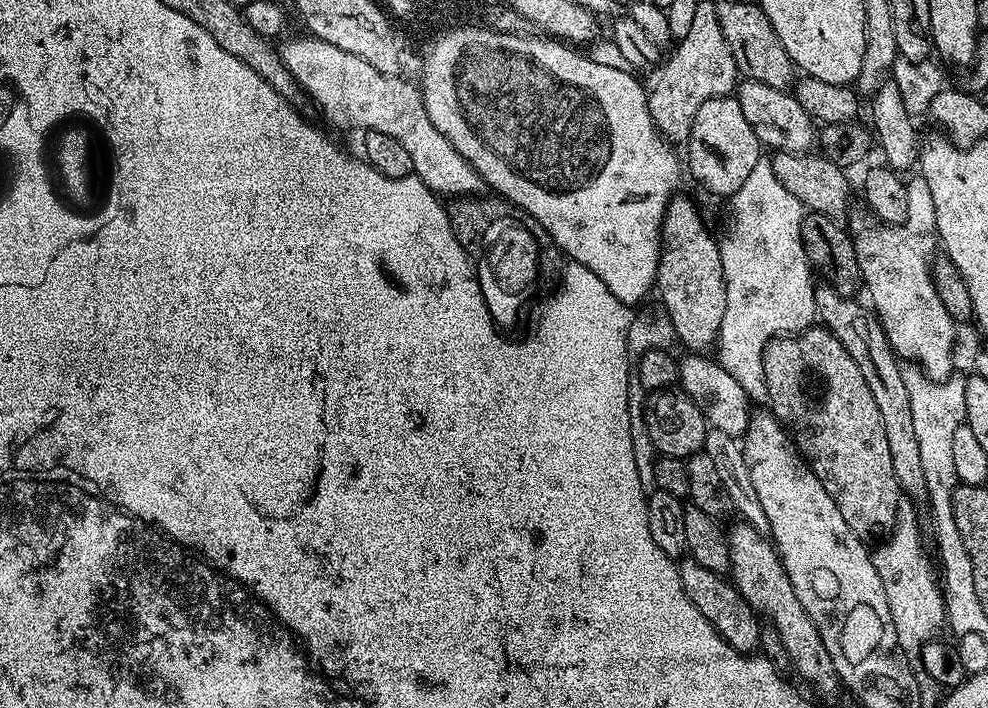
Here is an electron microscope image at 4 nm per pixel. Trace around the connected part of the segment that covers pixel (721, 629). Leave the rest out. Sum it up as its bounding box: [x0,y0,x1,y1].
[677,556,762,653]

